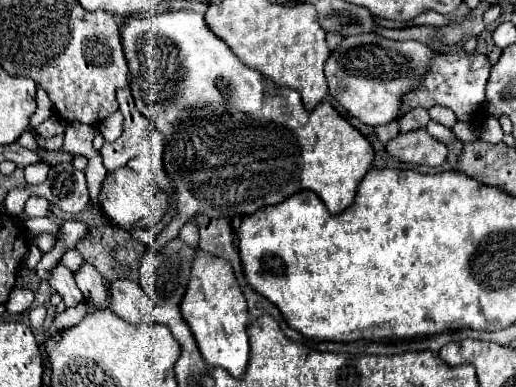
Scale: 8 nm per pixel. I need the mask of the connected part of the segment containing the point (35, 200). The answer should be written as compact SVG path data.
M33 195L33 197L27 199L25 209L17 215L17 219L19 219L19 223L25 227L25 223L27 223L29 217L45 217L47 211L49 211L49 203L47 203L47 199L45 199L45 197L37 197L37 195Z

